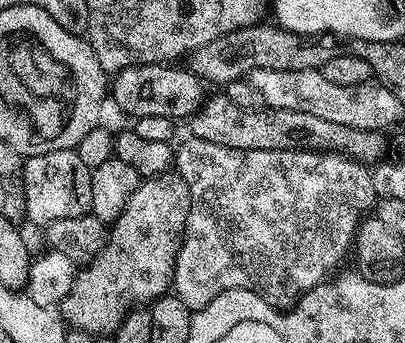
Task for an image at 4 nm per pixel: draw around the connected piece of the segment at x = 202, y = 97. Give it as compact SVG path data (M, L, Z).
M157 63L154 65L133 65L130 68L123 69L114 78L114 85L110 91L114 93L115 103L131 118L145 117L146 115L162 115L166 119L179 122L180 117L191 119L196 112L202 108L206 100L206 82L198 75L194 75L192 70L187 67L181 67L176 63Z

